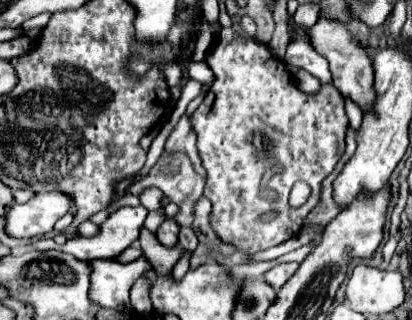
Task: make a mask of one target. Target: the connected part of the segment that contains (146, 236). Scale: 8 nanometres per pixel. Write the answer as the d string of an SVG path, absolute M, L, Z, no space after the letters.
M141 228L141 250L149 258L149 262L153 264L159 276L167 276L183 256L189 256L189 258L193 256L193 252L185 250L183 246L165 248L163 244L159 244L157 236L145 228Z

